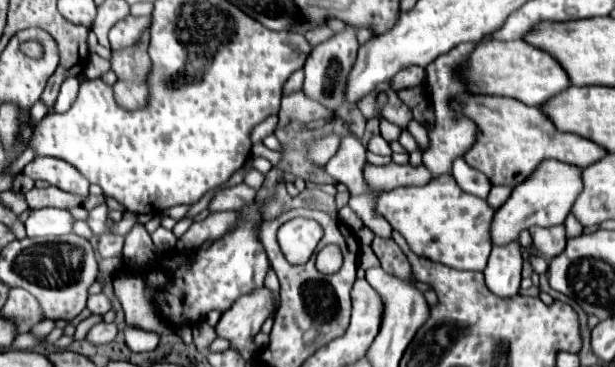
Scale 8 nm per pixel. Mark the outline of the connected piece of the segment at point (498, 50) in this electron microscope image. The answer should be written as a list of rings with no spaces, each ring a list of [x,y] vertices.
[[[486,41],[472,51],[464,73],[470,81],[470,93],[502,95],[524,101],[526,105],[542,107],[550,97],[556,97],[570,87],[570,77],[564,67],[546,51],[526,41]]]

